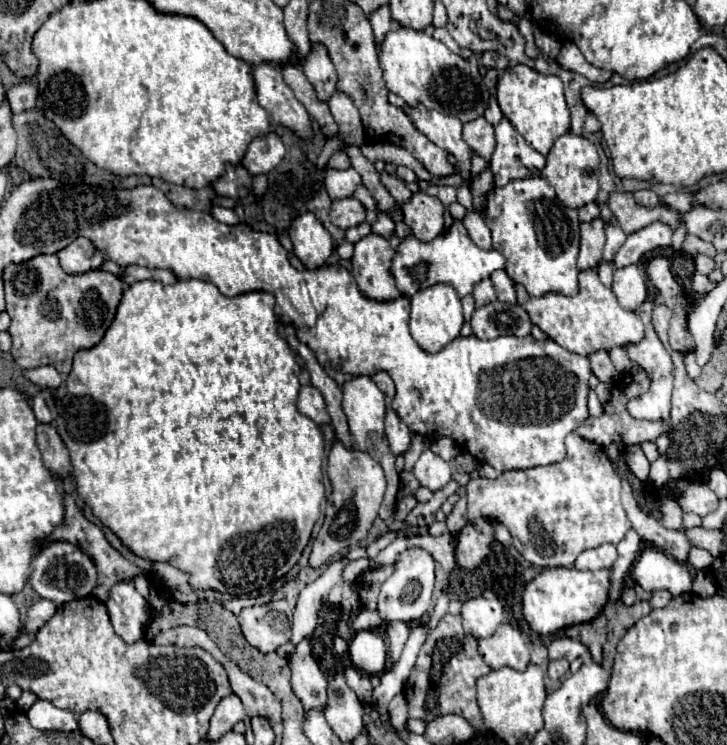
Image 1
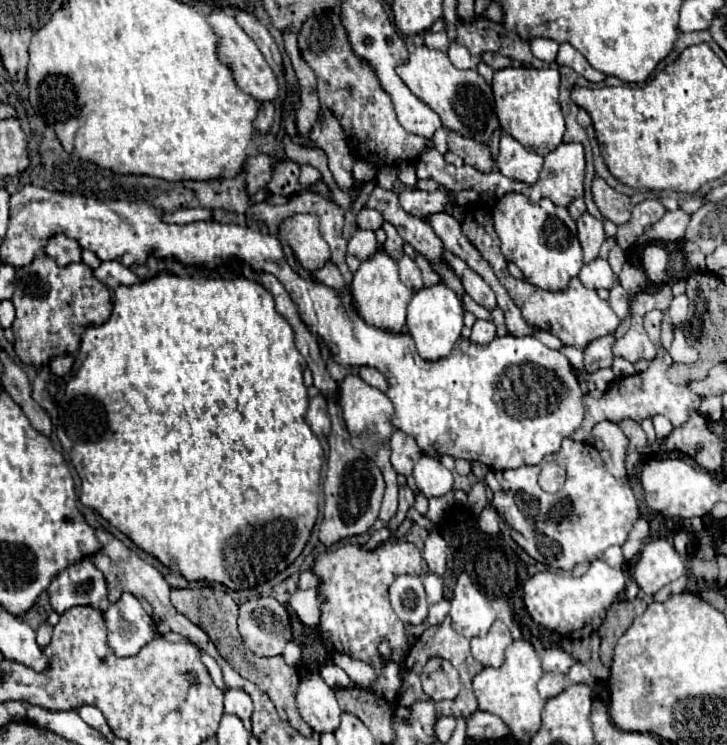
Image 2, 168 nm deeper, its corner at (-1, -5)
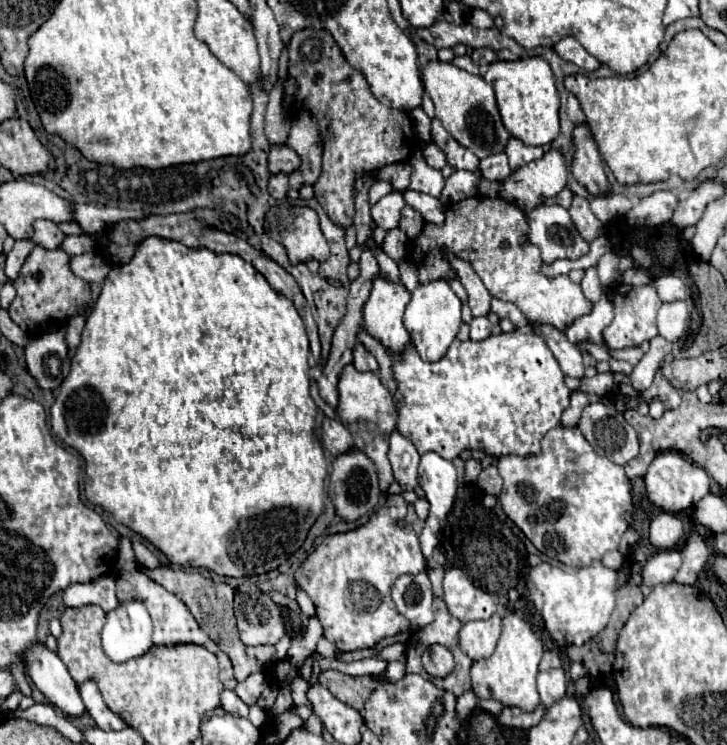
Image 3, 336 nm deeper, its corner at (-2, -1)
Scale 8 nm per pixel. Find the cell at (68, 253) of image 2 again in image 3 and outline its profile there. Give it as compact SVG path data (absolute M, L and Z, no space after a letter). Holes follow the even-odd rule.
M40 219L34 223L34 235L32 235L32 241L36 245L42 245L44 249L58 249L64 241L64 233L60 231L60 227L54 223L54 221L46 221L46 219Z

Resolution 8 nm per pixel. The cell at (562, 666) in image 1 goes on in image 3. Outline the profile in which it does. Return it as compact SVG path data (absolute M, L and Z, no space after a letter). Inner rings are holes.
M548 669L548 671L538 673L538 693L546 709L554 705L554 701L566 695L566 683L568 679L566 679L564 669Z

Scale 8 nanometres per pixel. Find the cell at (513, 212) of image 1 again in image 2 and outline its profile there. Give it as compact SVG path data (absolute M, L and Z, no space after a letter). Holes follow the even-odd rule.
M507 193L495 205L495 231L501 239L501 253L523 271L525 281L547 291L557 291L565 289L569 279L579 275L583 253L575 221L565 207L559 207L549 199L531 205L521 193Z

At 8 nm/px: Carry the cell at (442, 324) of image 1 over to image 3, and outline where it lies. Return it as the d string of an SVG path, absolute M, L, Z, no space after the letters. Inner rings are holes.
M444 279L422 283L412 291L412 299L406 305L404 313L404 325L410 333L416 351L424 361L438 361L448 351L450 343L454 341L460 329L460 323L460 299Z

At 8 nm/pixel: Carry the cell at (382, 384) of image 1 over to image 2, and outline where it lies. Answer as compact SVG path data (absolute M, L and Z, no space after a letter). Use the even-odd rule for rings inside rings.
M363 365L363 367L359 367L359 377L361 377L365 383L369 383L369 385L381 389L381 391L387 391L387 381L385 381L385 377L383 377L377 369Z

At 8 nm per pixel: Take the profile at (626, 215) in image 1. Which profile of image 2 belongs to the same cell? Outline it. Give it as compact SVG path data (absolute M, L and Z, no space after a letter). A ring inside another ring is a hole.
M595 177L591 183L591 193L593 193L593 201L599 207L601 215L609 221L613 221L615 225L623 225L625 221L629 221L629 213L631 213L631 203L629 197L623 193L617 193L613 187L609 187L601 177Z

